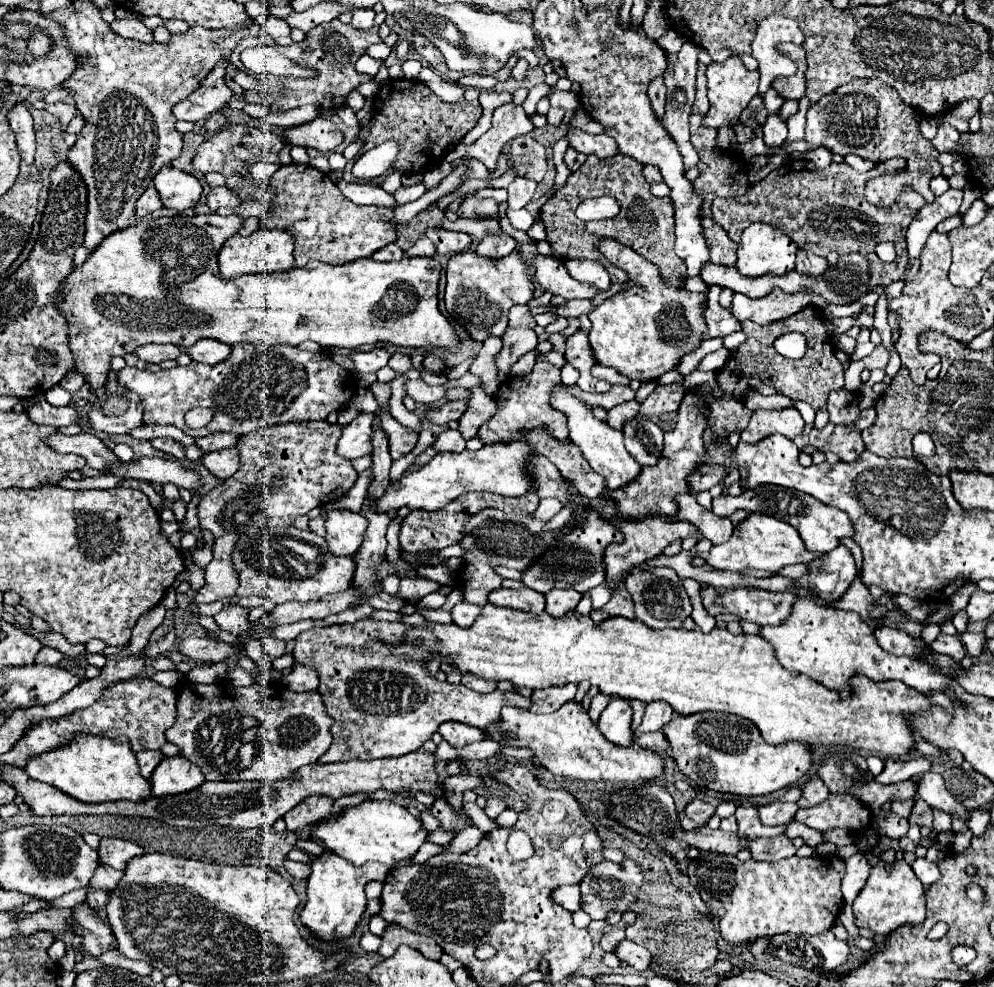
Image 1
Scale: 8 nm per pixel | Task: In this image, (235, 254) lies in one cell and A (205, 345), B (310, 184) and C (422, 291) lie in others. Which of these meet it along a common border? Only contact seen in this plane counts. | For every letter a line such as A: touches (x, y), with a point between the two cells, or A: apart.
A: apart
B: touches (291, 237)
C: touches (219, 252)

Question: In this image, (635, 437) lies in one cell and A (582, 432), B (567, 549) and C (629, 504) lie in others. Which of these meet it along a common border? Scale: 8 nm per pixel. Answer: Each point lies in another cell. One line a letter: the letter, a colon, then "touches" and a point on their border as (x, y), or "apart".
A: touches (629, 451)
B: apart
C: touches (660, 453)

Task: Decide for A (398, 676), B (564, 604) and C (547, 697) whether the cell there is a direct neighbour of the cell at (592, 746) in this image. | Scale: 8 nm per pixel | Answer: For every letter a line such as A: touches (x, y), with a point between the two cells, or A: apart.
A: touches (501, 714)
B: apart
C: touches (552, 711)

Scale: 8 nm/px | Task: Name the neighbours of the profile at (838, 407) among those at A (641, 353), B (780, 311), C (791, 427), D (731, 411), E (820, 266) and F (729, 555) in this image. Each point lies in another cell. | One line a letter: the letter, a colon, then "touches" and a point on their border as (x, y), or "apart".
A: apart
B: apart
C: apart
D: touches (829, 395)
E: apart
F: apart

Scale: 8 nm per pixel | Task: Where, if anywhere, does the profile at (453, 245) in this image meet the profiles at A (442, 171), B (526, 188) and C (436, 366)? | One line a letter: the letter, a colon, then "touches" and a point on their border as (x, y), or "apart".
A: apart
B: apart
C: apart

